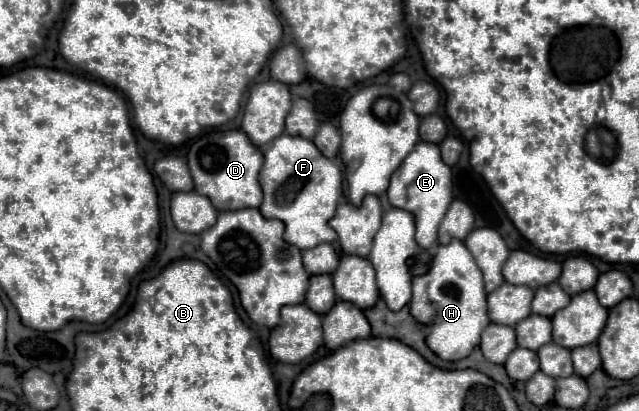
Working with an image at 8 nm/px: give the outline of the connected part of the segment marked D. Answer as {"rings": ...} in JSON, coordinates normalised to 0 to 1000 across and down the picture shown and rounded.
{"rings":[[[377,316],[327,321],[315,331],[293,375],[296,414],[305,443],[305,467],[321,472],[340,511],[377,511],[377,506],[405,506],[412,467],[405,453],[405,414],[412,375]]]}

